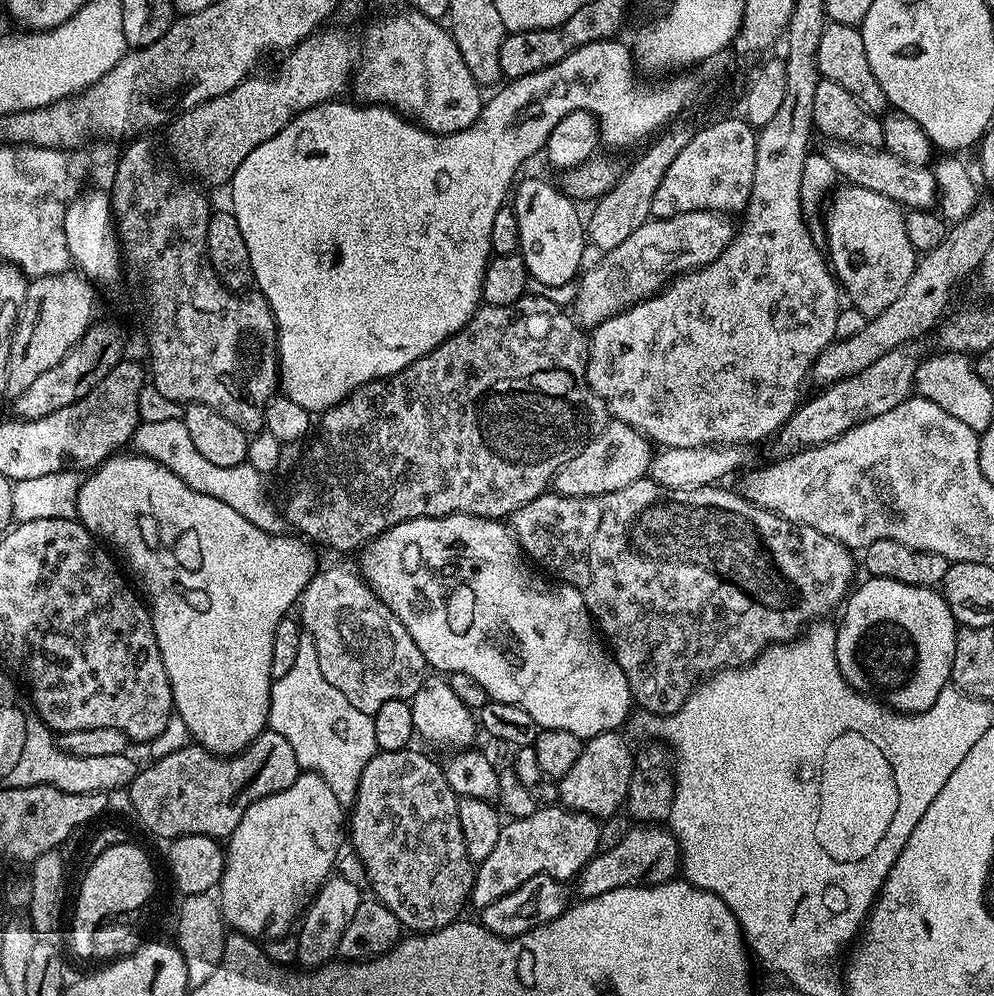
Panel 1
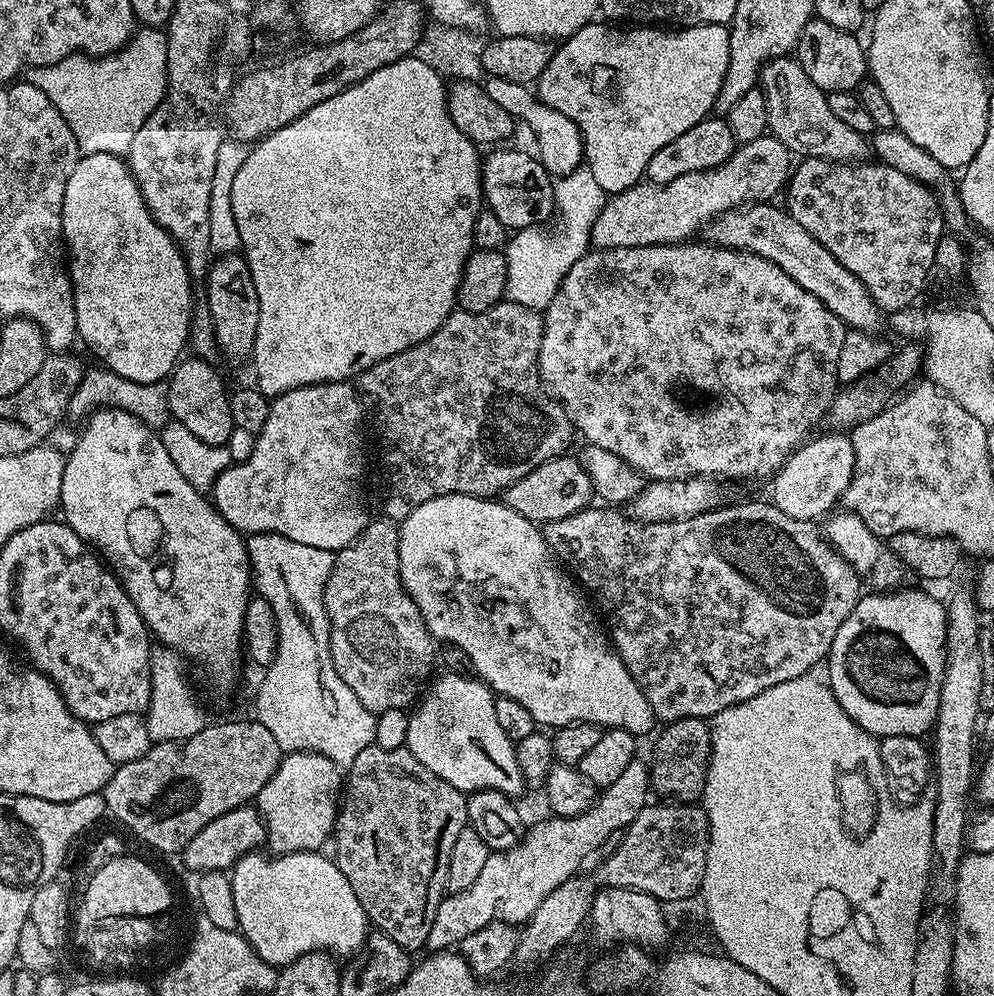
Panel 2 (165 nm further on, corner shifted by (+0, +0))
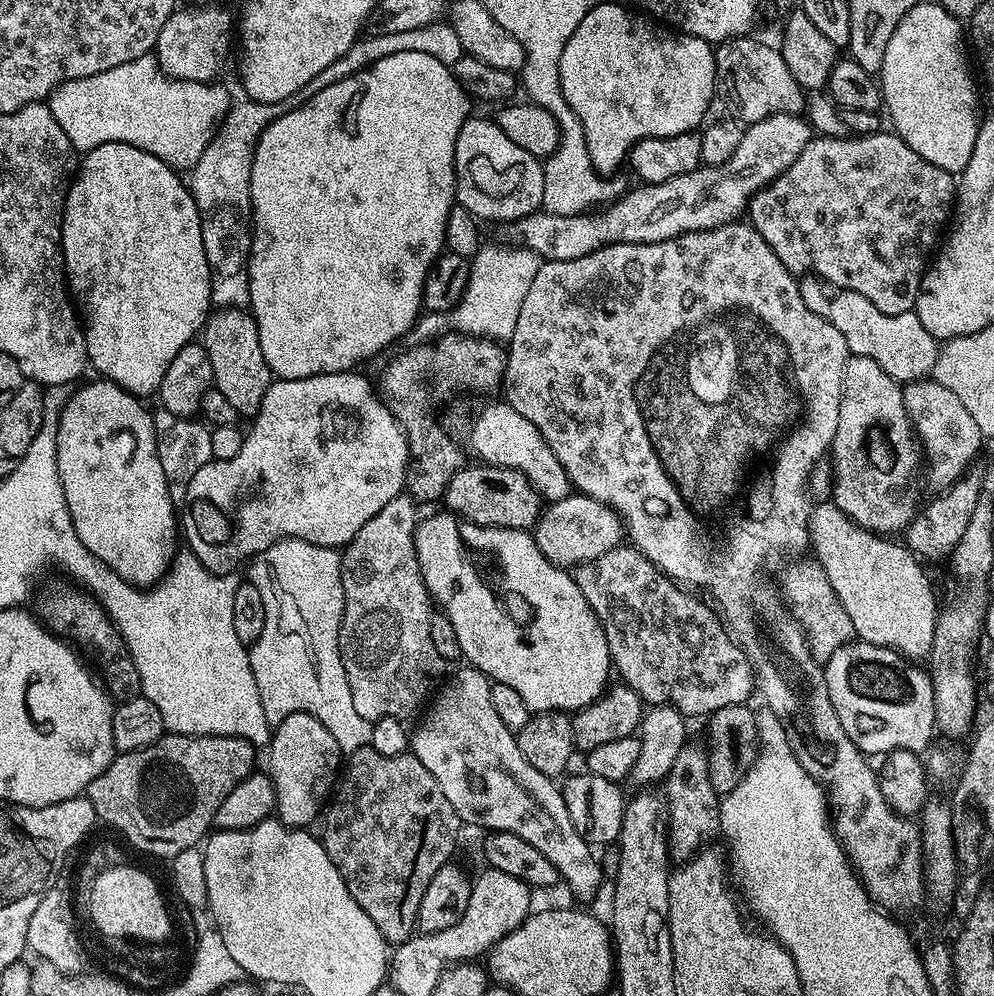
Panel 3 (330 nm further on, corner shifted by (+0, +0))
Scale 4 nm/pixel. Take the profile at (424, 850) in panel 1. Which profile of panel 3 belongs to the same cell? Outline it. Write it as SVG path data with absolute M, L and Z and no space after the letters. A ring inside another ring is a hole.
M370 746L354 750L347 757L334 800L335 796L332 816L336 820L325 822L322 835L330 862L334 862L338 874L342 874L346 882L346 890L350 890L354 902L366 910L370 922L378 926L378 934L382 934L386 943L395 946L412 939L418 932L418 906L422 906L422 894L426 894L430 878L455 857L452 855L456 852L462 829L460 815L454 806L450 806L446 794L442 794L442 786L434 782L434 774L430 774L411 751L387 756L378 754L378 750Z

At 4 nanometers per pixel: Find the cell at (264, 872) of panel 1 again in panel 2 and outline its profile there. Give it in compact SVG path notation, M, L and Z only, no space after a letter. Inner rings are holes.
M289 752L281 759L278 770L270 778L270 782L266 782L266 786L262 786L262 790L256 795L254 807L260 811L260 818L264 821L264 834L266 837L267 847L272 847L271 851L276 854L287 854L290 852L314 852L323 849L323 844L329 843L330 837L333 835L336 827L336 814L338 811L338 793L342 788L342 772L337 768L334 762L330 762L330 758L326 758L317 752Z

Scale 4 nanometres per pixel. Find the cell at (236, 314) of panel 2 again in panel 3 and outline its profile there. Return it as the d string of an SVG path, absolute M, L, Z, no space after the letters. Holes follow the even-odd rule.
M222 308L213 311L204 321L202 343L210 358L214 387L226 397L230 406L234 406L234 410L241 417L255 417L260 411L262 398L272 385L274 377L262 354L258 326L251 311L244 308Z

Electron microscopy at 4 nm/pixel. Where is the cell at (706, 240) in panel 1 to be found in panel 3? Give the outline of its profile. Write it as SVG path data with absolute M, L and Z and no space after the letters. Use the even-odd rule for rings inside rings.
M805 275L799 281L802 299L806 306L828 319L846 340L849 353L870 358L898 382L911 382L931 377L938 351L937 337L931 336L916 317L915 311L906 314L882 314L870 298L862 298L857 292L833 291L819 276Z

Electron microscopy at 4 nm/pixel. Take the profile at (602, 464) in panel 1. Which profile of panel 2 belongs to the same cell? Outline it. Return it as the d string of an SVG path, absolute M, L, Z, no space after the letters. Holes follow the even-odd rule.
M565 454L542 462L542 466L530 470L526 478L518 478L518 482L514 482L502 493L502 500L510 510L522 514L522 518L537 526L543 526L551 520L580 512L593 496L592 480L588 477L587 467L581 461L579 464L572 454Z

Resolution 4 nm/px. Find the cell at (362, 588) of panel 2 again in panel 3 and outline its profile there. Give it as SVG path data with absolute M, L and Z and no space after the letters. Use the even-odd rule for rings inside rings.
M407 494L386 502L354 534L340 558L344 591L340 657L354 694L354 707L370 721L387 716L408 718L424 699L429 699L428 687L445 675L446 661L434 650L430 638L434 604L424 585L414 546L416 508L417 501Z

